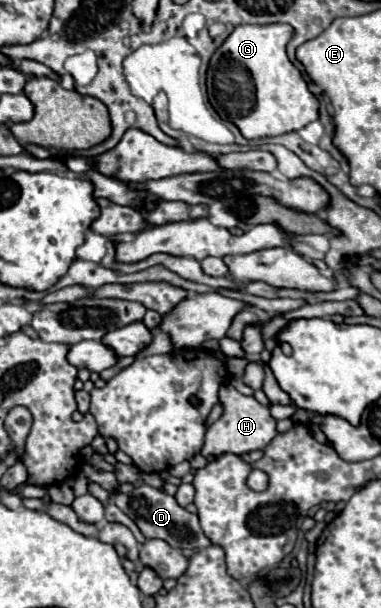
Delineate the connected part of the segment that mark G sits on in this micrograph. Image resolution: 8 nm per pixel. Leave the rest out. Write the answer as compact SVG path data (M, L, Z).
M285 23L271 25L239 25L227 37L227 41L213 53L207 71L207 93L211 105L217 109L221 119L227 119L239 127L245 139L275 137L291 131L299 131L311 121L319 119L319 101L309 91L301 71L289 61L285 45L293 35L293 27Z

